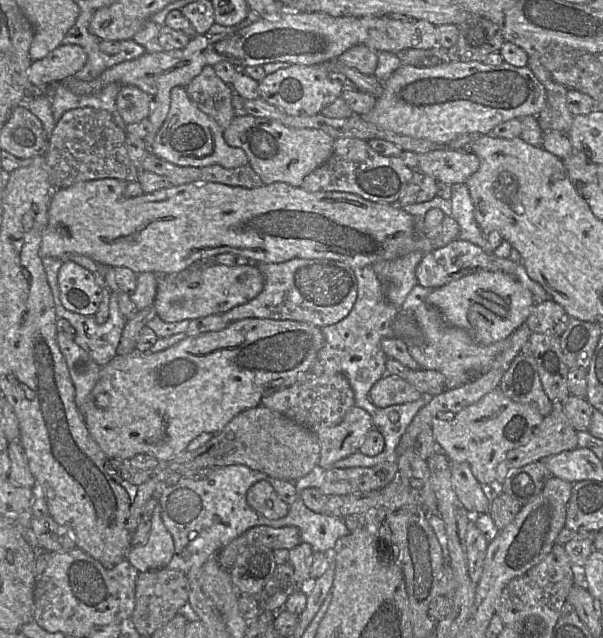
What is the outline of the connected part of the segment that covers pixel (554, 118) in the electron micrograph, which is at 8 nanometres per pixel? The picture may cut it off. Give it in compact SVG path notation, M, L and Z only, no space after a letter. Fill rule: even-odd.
M535 57L528 58L528 67L544 85L547 92L546 104L537 115L542 131L557 130L568 134L574 118L567 106L568 89L557 82Z

